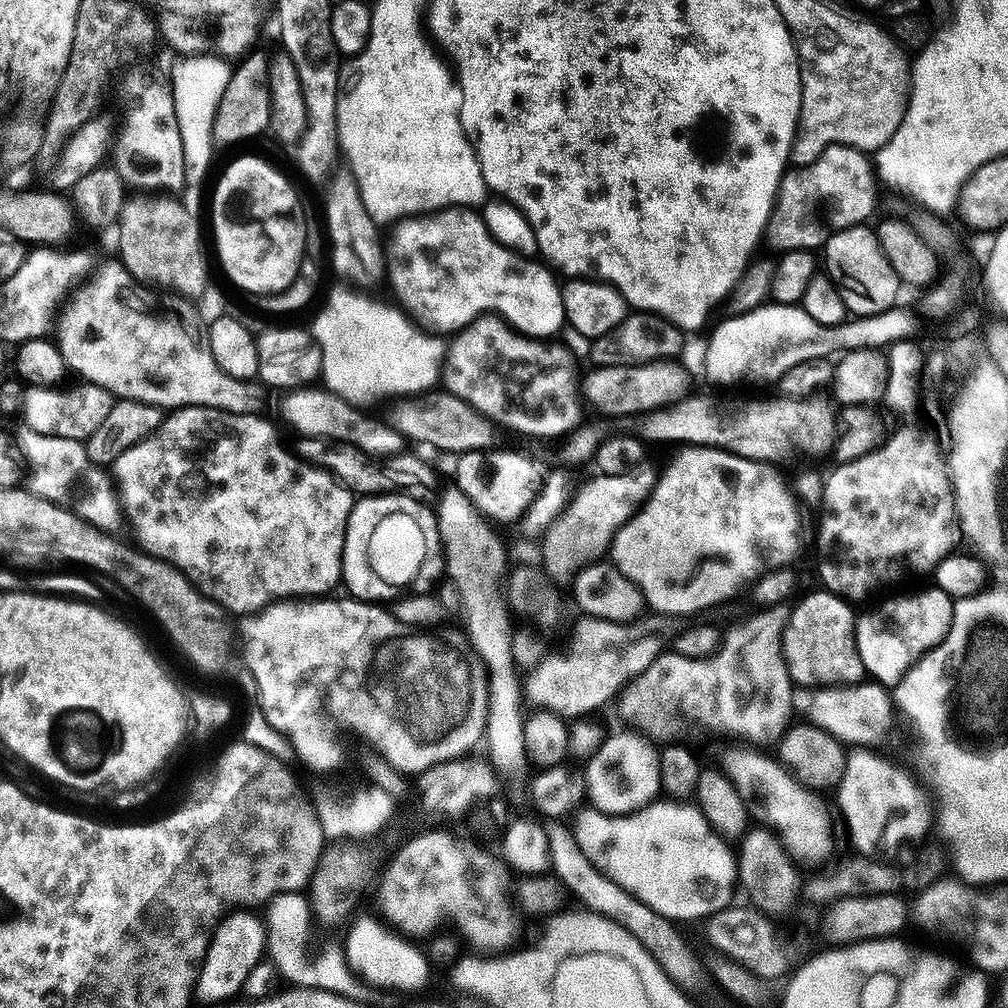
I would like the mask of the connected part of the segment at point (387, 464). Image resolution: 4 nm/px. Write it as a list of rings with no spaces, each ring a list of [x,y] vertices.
[[[300,436],[297,441],[294,451],[301,460],[305,460],[308,464],[315,464],[318,468],[325,468],[341,484],[352,489],[353,493],[378,496],[385,492],[402,492],[405,496],[425,502],[437,499],[436,476],[432,473],[431,466],[416,456],[401,454],[377,458],[358,450],[358,446],[354,446],[350,442],[327,440],[321,436]]]

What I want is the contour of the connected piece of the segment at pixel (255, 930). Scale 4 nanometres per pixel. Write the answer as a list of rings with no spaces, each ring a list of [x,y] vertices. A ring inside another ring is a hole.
[[[252,910],[229,912],[216,927],[196,979],[194,996],[197,1001],[205,1000],[208,1004],[216,1004],[219,1000],[230,999],[235,992],[239,993],[243,989],[250,970],[254,970],[254,966],[261,963],[266,952],[266,924],[256,914]]]

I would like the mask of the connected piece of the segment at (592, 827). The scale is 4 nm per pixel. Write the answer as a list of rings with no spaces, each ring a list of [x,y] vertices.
[[[660,798],[642,810],[625,816],[608,816],[605,812],[599,812],[597,808],[584,806],[574,817],[576,841],[582,854],[586,854],[593,866],[602,874],[606,874],[606,878],[618,882],[622,890],[634,894],[634,898],[646,902],[646,906],[658,910],[658,914],[662,914],[667,920],[703,921],[733,903],[732,887],[735,889],[738,884],[736,856],[733,849],[732,852],[728,849],[731,847],[724,837],[708,825],[695,803]]]

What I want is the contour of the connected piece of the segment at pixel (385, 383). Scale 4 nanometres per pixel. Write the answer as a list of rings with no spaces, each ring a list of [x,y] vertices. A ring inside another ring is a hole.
[[[348,288],[334,289],[310,325],[322,354],[323,387],[353,402],[384,394],[424,394],[435,389],[442,380],[445,341],[421,330],[399,307],[391,308],[380,300],[371,300],[371,295]]]

